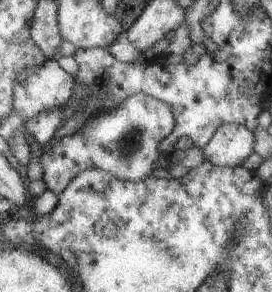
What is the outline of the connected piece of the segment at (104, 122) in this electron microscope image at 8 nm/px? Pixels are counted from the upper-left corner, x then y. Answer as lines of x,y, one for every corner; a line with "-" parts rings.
146,93
127,96
116,108
89,115
77,131
53,141
53,151
42,153
39,161
43,168
42,180
48,190
57,196
68,183
86,169
97,168
123,181
147,179
157,167
161,156
159,144
175,127
175,116
169,104

